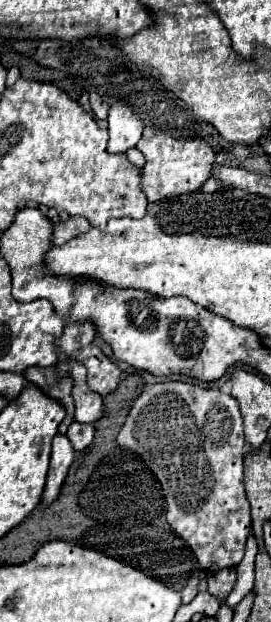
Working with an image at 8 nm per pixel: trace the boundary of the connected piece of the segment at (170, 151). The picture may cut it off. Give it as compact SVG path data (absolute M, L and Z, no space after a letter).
M155 133L151 139L141 139L137 149L145 155L147 163L143 167L143 193L149 203L161 201L165 197L175 197L183 193L195 193L209 179L215 165L215 151L203 139L179 141L167 133Z

